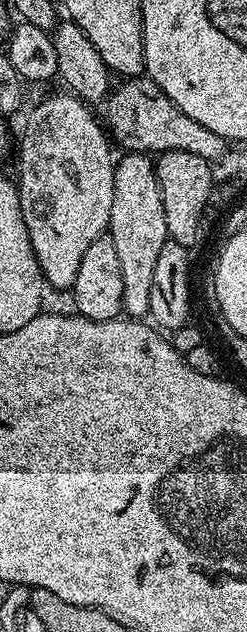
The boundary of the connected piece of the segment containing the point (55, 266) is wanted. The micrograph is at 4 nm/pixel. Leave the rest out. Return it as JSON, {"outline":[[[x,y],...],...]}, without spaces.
{"outline":[[[61,91],[55,97],[46,97],[30,114],[26,117],[26,126],[22,129],[22,142],[17,142],[16,153],[18,149],[18,177],[16,176],[16,184],[18,186],[18,198],[20,199],[20,211],[24,215],[24,227],[28,227],[28,239],[32,243],[32,251],[38,260],[38,266],[42,272],[43,282],[47,286],[50,285],[54,289],[73,290],[74,280],[76,279],[76,271],[80,271],[80,259],[84,259],[84,251],[88,251],[88,247],[92,247],[92,243],[96,243],[96,239],[100,239],[110,228],[110,216],[112,215],[112,195],[114,194],[114,167],[116,164],[116,156],[110,150],[112,146],[111,138],[108,136],[107,130],[104,128],[103,122],[93,117],[91,106],[85,101],[74,96],[69,91]]]}

